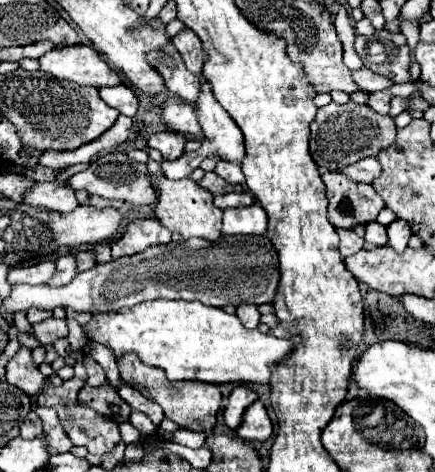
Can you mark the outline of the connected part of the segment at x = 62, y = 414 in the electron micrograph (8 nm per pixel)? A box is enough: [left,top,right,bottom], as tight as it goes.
[36,358,120,456]

